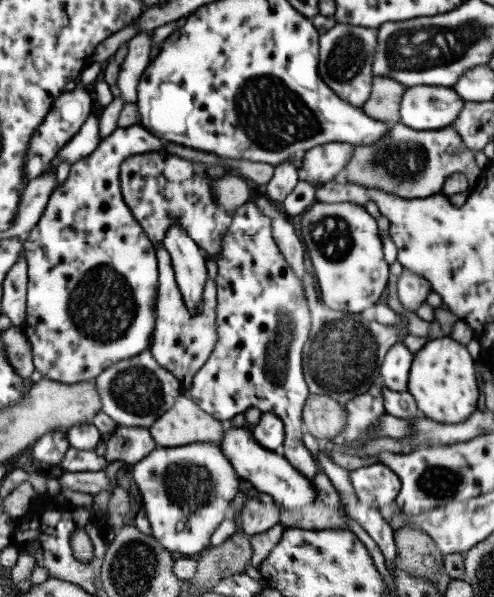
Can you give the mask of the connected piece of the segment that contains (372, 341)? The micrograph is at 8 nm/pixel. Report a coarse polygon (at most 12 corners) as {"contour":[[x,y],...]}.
{"contour":[[301,278],[309,394],[366,392],[402,329],[328,308]]}

